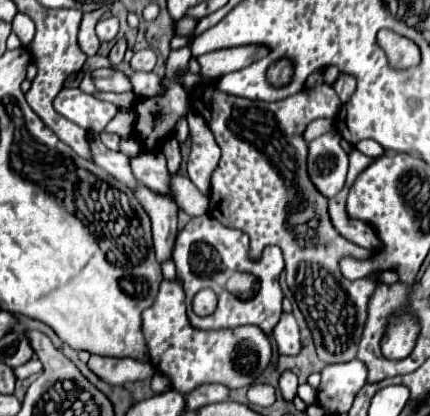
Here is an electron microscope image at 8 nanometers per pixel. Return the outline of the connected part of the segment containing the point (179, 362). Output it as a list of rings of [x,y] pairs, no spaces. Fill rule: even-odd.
[[[163,280],[153,306],[143,314],[143,336],[151,364],[169,378],[171,388],[189,394],[201,384],[223,384],[243,388],[257,382],[271,362],[271,338],[259,326],[235,326],[223,330],[201,330],[191,326],[185,310],[185,292],[181,280]]]

